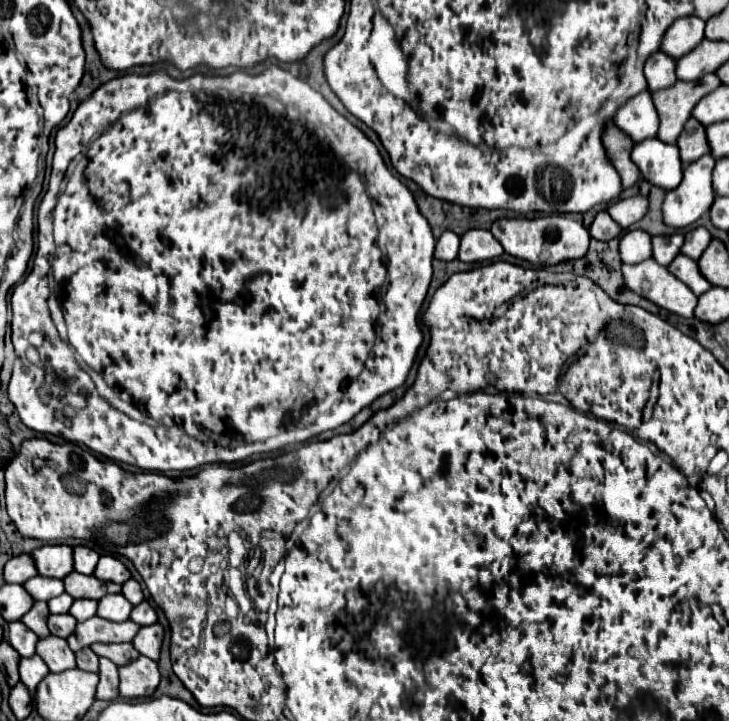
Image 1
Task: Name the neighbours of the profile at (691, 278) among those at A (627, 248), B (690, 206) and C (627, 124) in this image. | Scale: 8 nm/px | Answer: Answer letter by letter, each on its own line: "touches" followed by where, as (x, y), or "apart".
A: apart
B: apart
C: apart

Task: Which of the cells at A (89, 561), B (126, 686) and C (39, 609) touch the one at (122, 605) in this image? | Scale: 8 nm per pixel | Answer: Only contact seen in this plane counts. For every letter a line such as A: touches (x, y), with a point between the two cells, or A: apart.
A: apart
B: apart
C: apart

